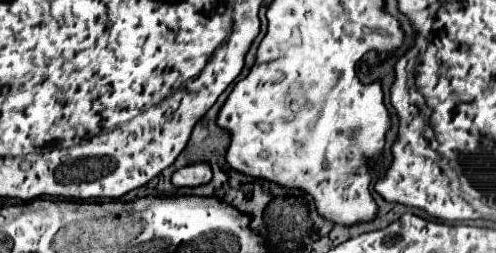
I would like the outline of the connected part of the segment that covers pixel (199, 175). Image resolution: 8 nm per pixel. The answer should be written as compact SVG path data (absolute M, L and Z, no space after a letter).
M195 162L187 164L181 170L173 174L173 184L175 186L201 186L211 180L211 166L207 162Z

